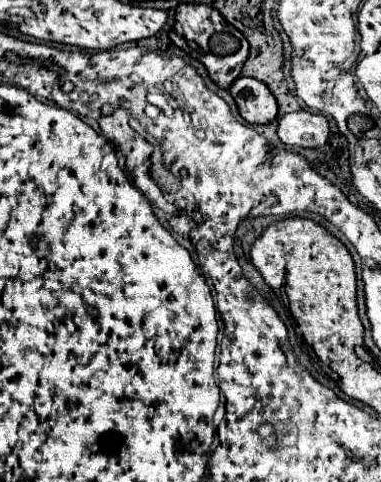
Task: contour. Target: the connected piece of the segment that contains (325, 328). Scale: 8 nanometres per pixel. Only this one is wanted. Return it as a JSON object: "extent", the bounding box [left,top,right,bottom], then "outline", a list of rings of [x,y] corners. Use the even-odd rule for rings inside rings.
{"extent":[250,217,364,365],"outline":[[[304,217],[284,219],[264,231],[258,243],[252,245],[250,255],[252,265],[276,295],[280,295],[284,283],[290,313],[296,319],[298,330],[322,363],[334,365],[356,357],[354,347],[362,343],[364,327],[356,309],[354,261],[348,249],[334,235]],[[296,263],[300,267],[298,281],[296,272],[293,272]]]}

